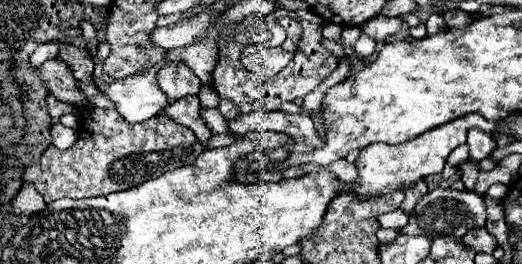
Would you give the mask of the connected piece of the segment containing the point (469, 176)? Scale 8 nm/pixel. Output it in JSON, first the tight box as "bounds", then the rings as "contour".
{"bounds":[462,163,478,189],"contour":[[[466,163],[462,165],[462,181],[466,185],[466,189],[472,189],[476,185],[476,177],[478,177],[478,167],[474,163]]]}

